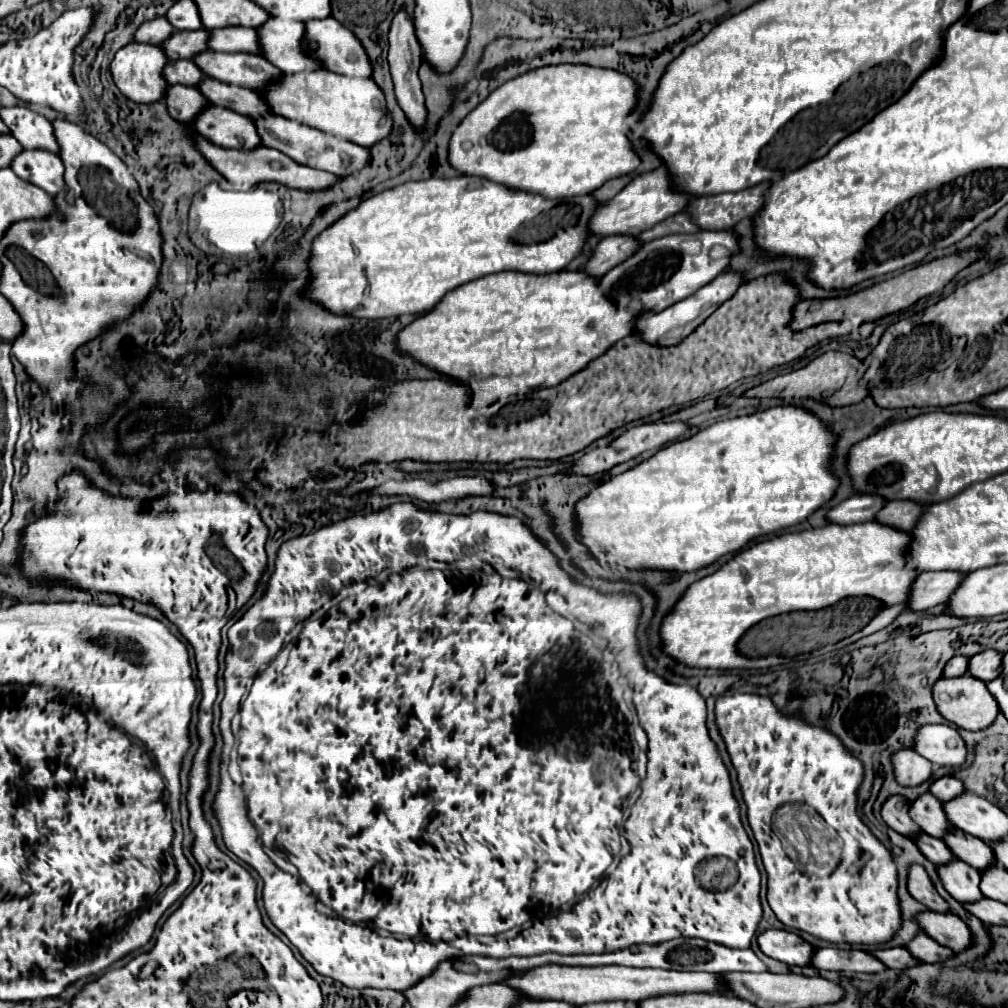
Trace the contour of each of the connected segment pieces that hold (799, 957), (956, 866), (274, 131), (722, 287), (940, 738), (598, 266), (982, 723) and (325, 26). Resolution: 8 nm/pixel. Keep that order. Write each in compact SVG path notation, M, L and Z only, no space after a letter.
M766 930L758 936L760 950L788 966L812 966L812 956L816 948L804 942L798 934L786 930Z
M962 860L950 862L946 866L938 866L938 874L946 886L946 890L950 892L952 898L956 898L962 904L972 904L978 902L980 898L984 898L984 894L980 894L980 874L968 866Z
M268 114L266 118L254 118L258 134L262 138L262 144L268 148L276 148L284 154L288 154L292 160L310 166L310 168L320 168L338 176L348 176L354 172L364 170L364 166L368 166L370 158L370 150L354 144L354 142L346 142L344 138L336 138L332 134L324 134L322 130L316 128L308 128L296 120L288 120L276 114Z
M724 272L718 278L714 278L708 286L702 286L696 294L676 302L674 306L670 306L668 310L662 310L658 314L642 314L636 324L634 324L634 332L640 332L642 338L648 344L656 344L656 346L674 346L678 344L682 338L686 338L698 324L702 324L724 300L728 300L738 286L744 282L744 276L740 272Z
M946 724L922 726L914 740L914 750L936 766L962 766L968 754L964 738Z
M624 234L608 236L598 244L598 248L592 254L592 260L584 266L584 270L600 278L608 270L612 270L612 266L620 264L624 258L632 258L632 254L640 250L640 244L644 242L638 240L636 236L624 236Z
M970 674L966 676L958 676L958 678L940 678L934 688L934 702L938 706L938 712L952 724L956 724L958 728L964 730L986 730L988 726L992 726L992 722L998 716L998 702L996 698L992 698L992 694L988 692L986 684L980 682L978 678L972 678Z
M328 18L306 22L306 38L318 44L316 58L324 62L326 70L342 76L372 78L374 66L362 42L338 20Z

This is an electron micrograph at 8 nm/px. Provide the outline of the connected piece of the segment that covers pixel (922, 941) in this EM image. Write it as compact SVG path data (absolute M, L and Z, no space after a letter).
M918 934L906 948L922 962L946 962L956 954L954 950L948 950L938 942L932 942L932 938L928 938L926 934Z

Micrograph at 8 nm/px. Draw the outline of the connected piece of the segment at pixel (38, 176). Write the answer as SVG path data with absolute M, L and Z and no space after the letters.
M24 150L14 158L12 170L18 178L42 188L50 196L56 196L66 186L62 160L46 150Z

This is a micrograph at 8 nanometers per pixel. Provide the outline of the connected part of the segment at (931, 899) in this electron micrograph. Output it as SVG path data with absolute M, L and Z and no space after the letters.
M918 864L910 866L910 870L908 870L908 890L928 910L936 910L936 912L942 912L942 914L950 912L948 902L938 894L938 890L934 888L934 884L928 878L926 870L922 866L918 866Z

